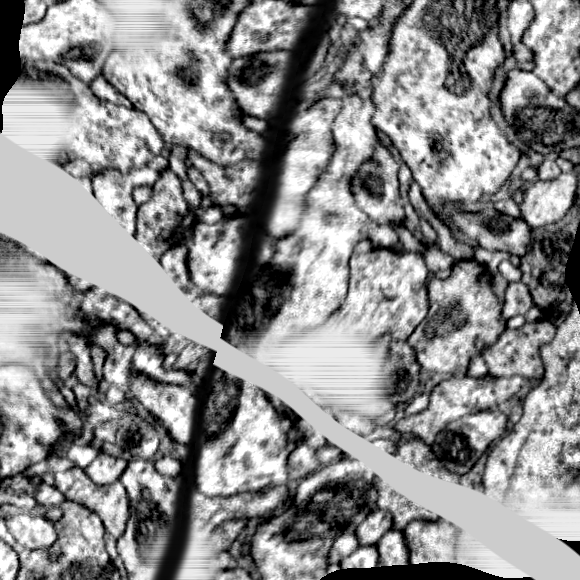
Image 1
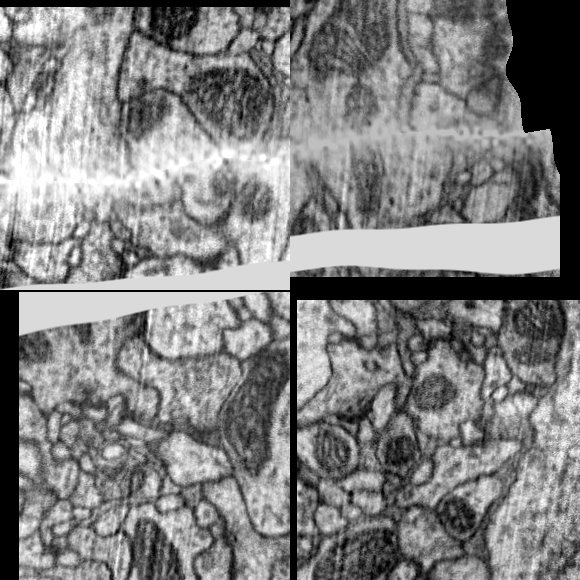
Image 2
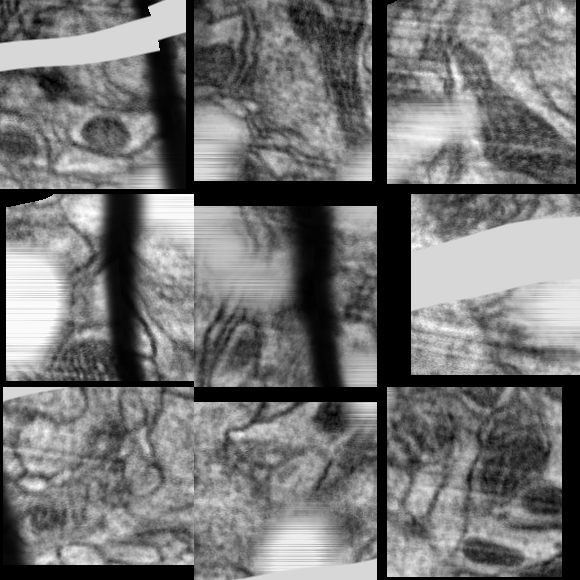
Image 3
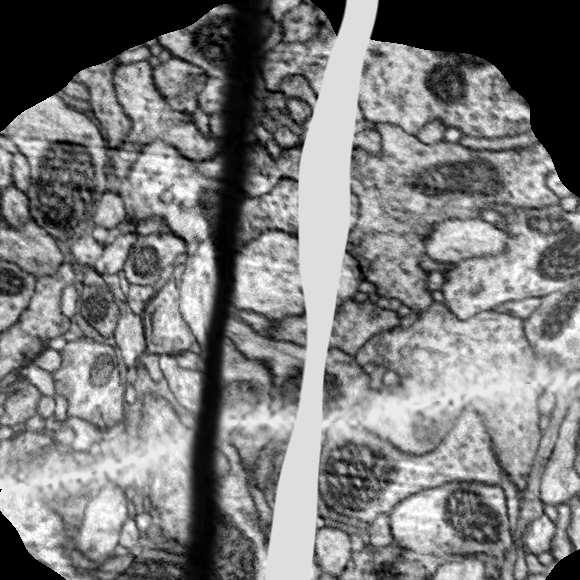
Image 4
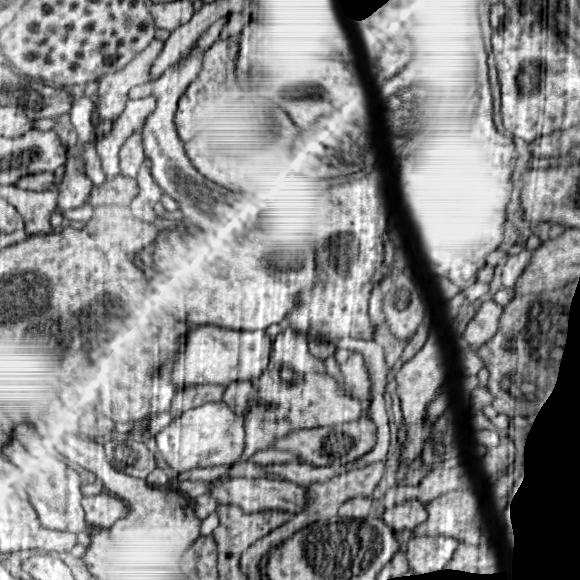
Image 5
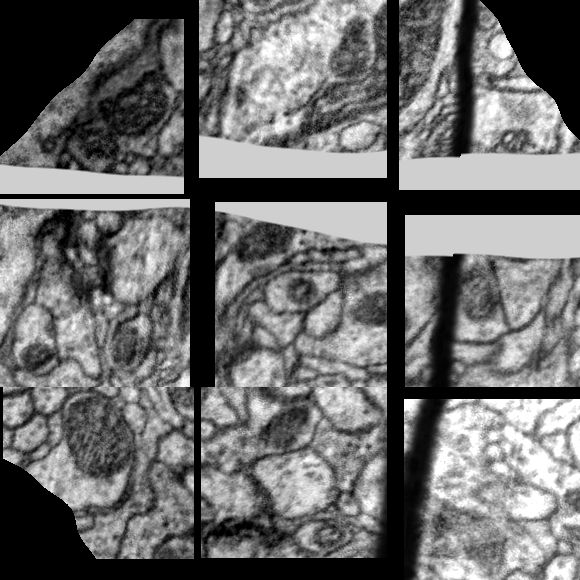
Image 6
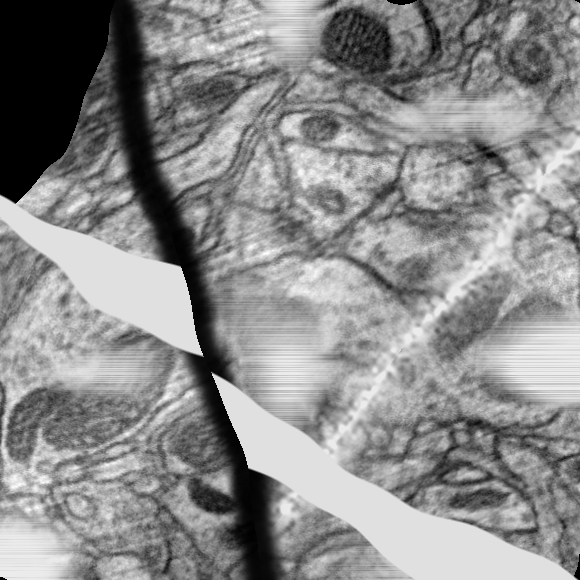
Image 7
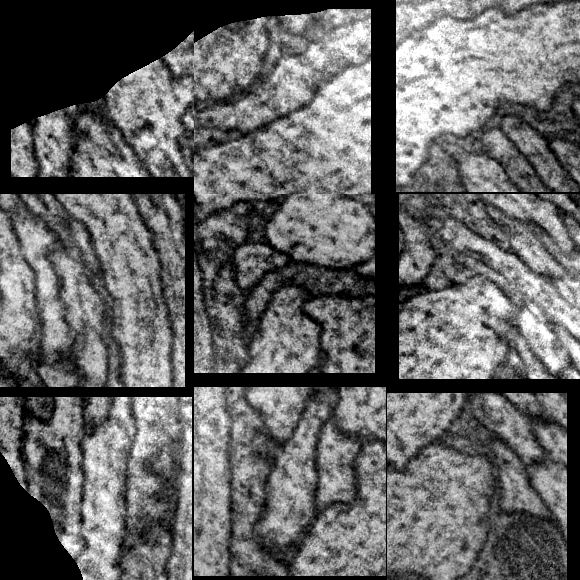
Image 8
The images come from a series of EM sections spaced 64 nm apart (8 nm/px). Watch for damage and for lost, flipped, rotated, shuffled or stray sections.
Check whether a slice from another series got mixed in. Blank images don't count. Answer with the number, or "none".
8

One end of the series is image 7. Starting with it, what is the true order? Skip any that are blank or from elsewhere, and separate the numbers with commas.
7, 5, 6, 3, 4, 2, 1

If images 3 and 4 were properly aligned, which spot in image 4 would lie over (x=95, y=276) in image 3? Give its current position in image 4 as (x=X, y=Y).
(x=410, y=551)

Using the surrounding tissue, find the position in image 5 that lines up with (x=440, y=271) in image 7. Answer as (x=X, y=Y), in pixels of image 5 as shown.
(x=165, y=357)

